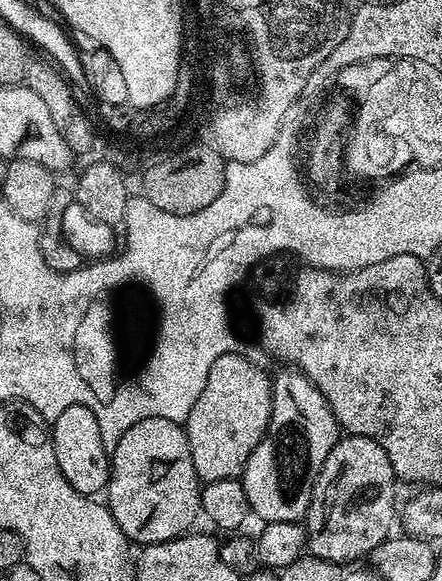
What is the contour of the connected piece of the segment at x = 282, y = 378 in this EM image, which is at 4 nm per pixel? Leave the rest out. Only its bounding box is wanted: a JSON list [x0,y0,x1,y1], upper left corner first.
[241,370,340,524]

